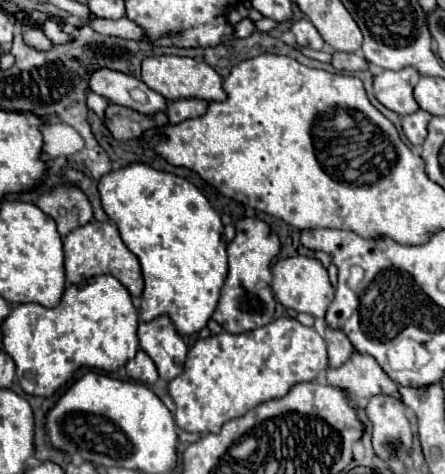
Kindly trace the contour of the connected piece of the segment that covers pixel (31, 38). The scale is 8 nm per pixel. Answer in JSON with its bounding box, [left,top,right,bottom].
[23,24,53,52]

